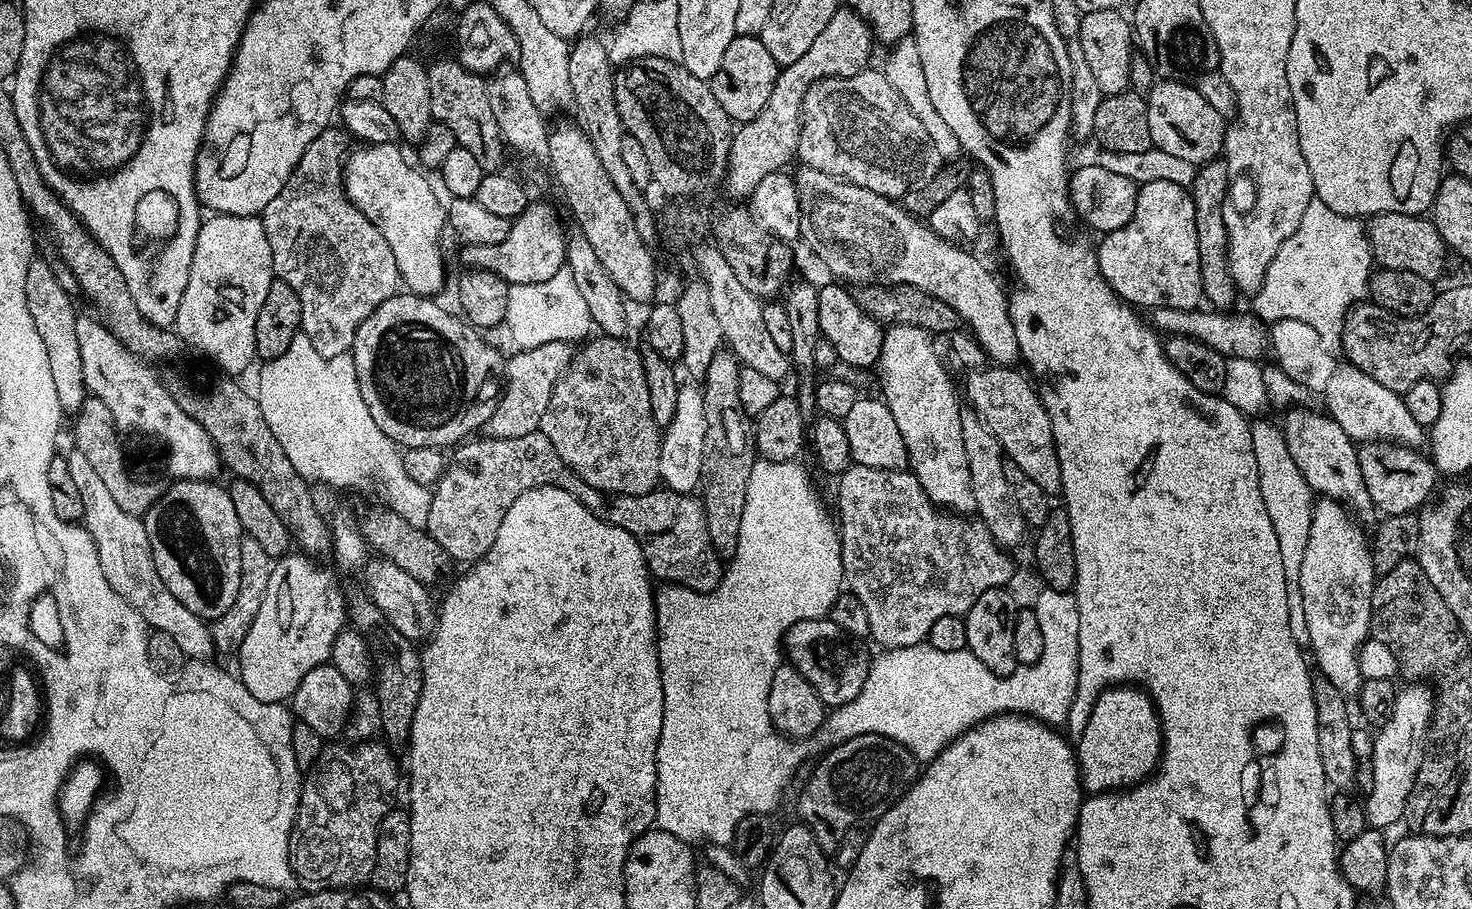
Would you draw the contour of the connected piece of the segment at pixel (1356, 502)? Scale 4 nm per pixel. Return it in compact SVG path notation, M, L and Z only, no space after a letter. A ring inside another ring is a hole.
M1289 407L1282 419L1286 450L1290 450L1294 466L1302 470L1302 478L1306 478L1313 493L1339 502L1353 513L1373 511L1374 505L1362 478L1357 441L1351 440L1346 430L1342 430L1342 426L1323 411L1311 412L1308 408L1296 407Z

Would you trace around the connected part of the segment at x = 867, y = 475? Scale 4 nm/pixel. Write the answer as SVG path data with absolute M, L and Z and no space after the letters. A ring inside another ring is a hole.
M853 463L852 467L839 473L840 485L836 488L836 504L840 507L840 524L838 520L838 531L840 533L840 567L842 569L842 580L847 591L855 595L862 604L869 618L869 633L871 639L876 639L881 644L881 649L891 650L893 648L909 648L915 644L923 644L930 634L930 626L938 622L938 618L947 616L963 616L986 594L991 588L1002 588L1011 585L1012 562L1005 549L996 543L996 539L990 534L990 530L979 518L957 518L947 511L941 510L928 499L924 487L918 482L918 478L910 470L897 470L894 468L871 468Z

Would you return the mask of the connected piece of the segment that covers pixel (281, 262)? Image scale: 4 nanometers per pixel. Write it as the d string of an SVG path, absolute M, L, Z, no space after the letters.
M329 126L324 128L322 134L318 134L318 138L314 138L314 142L310 142L310 146L302 154L298 166L290 174L286 186L282 186L278 198L274 198L274 202L267 204L262 213L266 238L270 242L272 270L275 279L286 282L292 287L294 294L298 294L298 302L302 302L302 318L300 319L300 326L303 335L308 336L310 342L314 342L318 354L327 357L345 355L345 353L347 353L352 347L354 334L358 330L358 326L361 322L363 322L377 306L382 302L386 302L386 298L395 296L398 291L398 285L401 283L400 271L394 262L394 254L390 250L386 238L380 233L379 223L375 220L371 220L366 213L360 211L360 209L349 200L348 193L344 191L344 161L350 151L348 140L350 141L349 133L345 131L343 127L337 126L337 128L335 128L335 126Z

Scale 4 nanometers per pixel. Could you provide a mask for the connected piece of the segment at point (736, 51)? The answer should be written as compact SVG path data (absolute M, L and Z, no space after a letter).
M736 36L730 46L726 46L722 66L711 78L712 93L714 98L718 98L718 106L722 106L729 121L741 126L755 118L770 101L780 71L774 58L770 58L770 50L762 46L759 36Z

